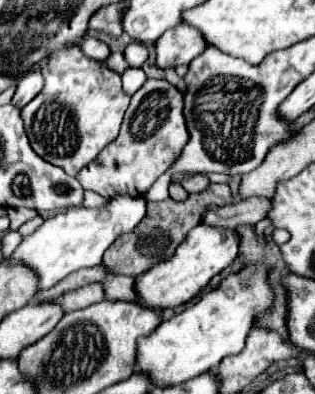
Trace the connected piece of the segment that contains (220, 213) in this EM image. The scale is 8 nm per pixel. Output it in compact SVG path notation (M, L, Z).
M252 196L248 200L242 200L240 204L230 204L222 208L208 208L202 222L210 226L228 226L236 228L238 224L256 224L268 216L272 210L272 198L264 196Z

